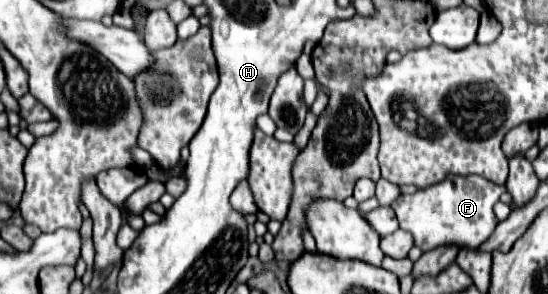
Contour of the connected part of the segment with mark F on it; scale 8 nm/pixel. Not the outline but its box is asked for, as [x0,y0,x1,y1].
[392,176,504,252]

